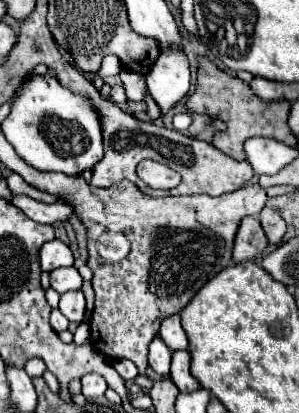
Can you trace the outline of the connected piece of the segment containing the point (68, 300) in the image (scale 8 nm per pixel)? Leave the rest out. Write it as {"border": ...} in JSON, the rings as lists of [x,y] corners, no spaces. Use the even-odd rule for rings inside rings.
{"border":[[[82,290],[64,292],[60,298],[60,310],[64,312],[66,318],[70,318],[70,322],[80,324],[84,320],[84,310],[86,310],[86,298],[84,298]]]}

